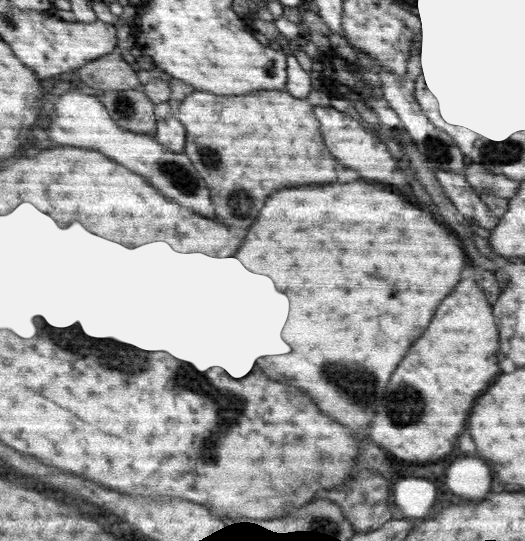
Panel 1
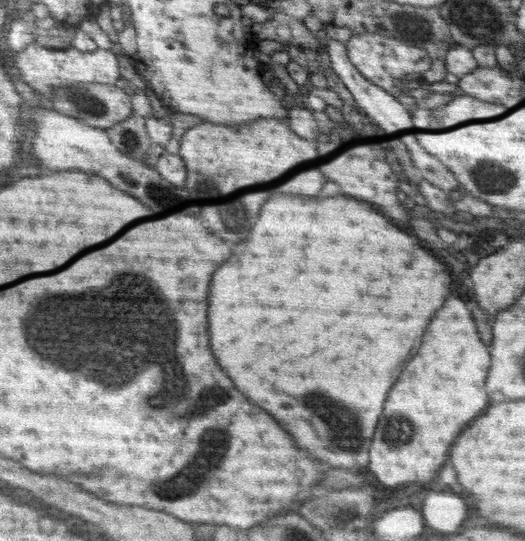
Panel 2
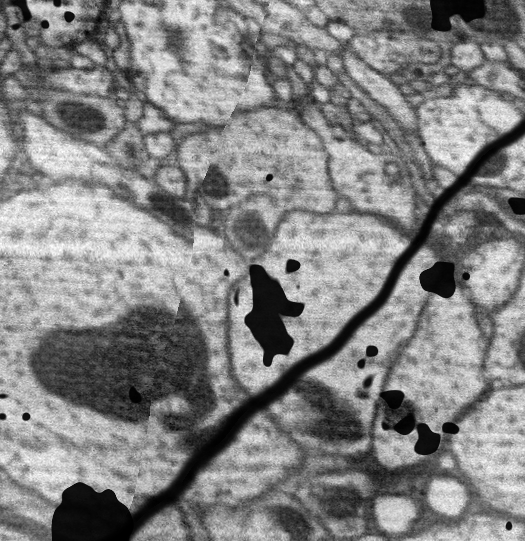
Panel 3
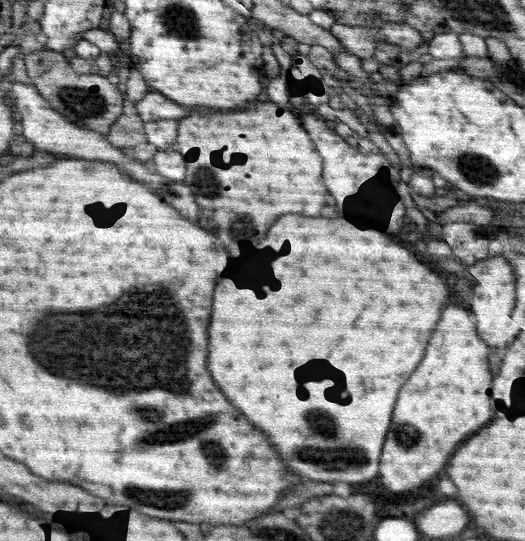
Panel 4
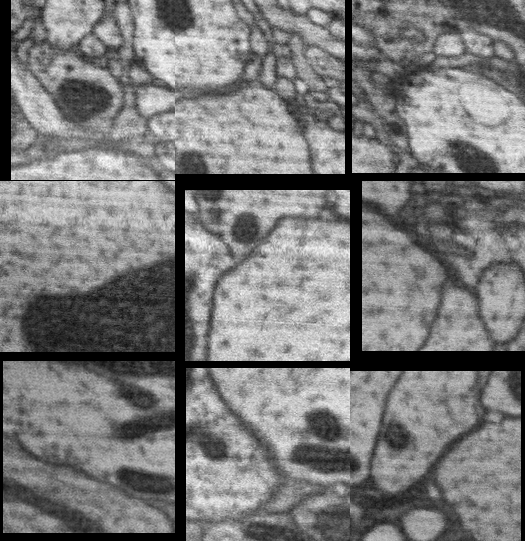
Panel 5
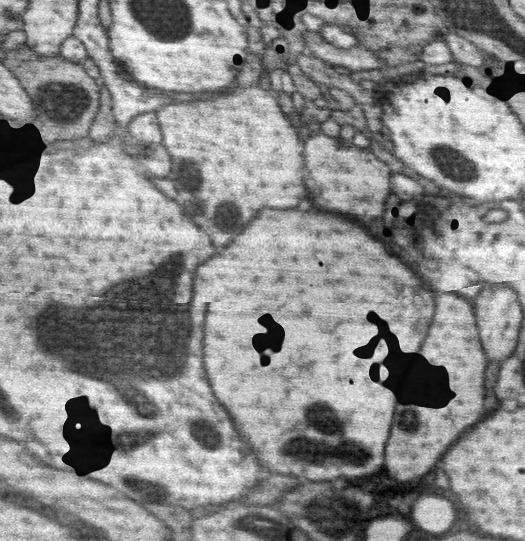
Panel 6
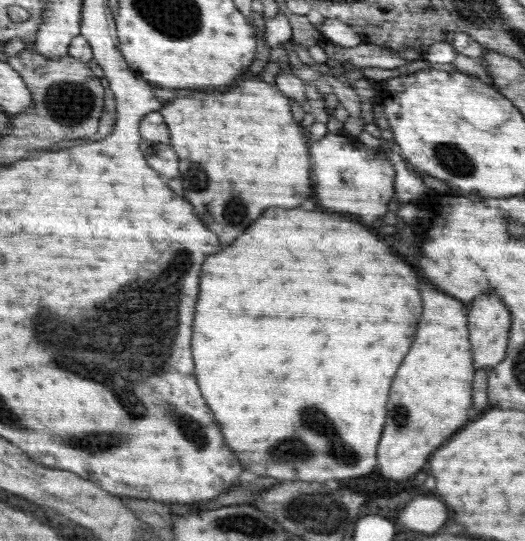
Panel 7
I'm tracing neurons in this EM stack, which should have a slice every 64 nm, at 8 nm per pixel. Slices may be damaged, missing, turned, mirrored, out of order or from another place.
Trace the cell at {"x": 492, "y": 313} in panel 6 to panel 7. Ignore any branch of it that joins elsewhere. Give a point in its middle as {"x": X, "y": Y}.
{"x": 491, "y": 318}

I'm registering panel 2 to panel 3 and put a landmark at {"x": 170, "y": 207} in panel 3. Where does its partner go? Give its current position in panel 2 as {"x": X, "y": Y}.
{"x": 168, "y": 196}

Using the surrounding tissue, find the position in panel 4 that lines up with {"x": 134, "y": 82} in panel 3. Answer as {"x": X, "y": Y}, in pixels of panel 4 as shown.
{"x": 139, "y": 68}

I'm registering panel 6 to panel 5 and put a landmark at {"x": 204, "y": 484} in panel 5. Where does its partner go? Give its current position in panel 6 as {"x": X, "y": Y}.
{"x": 201, "y": 476}

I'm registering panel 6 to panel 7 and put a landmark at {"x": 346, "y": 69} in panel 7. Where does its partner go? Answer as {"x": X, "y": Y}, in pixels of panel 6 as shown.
{"x": 338, "y": 70}

